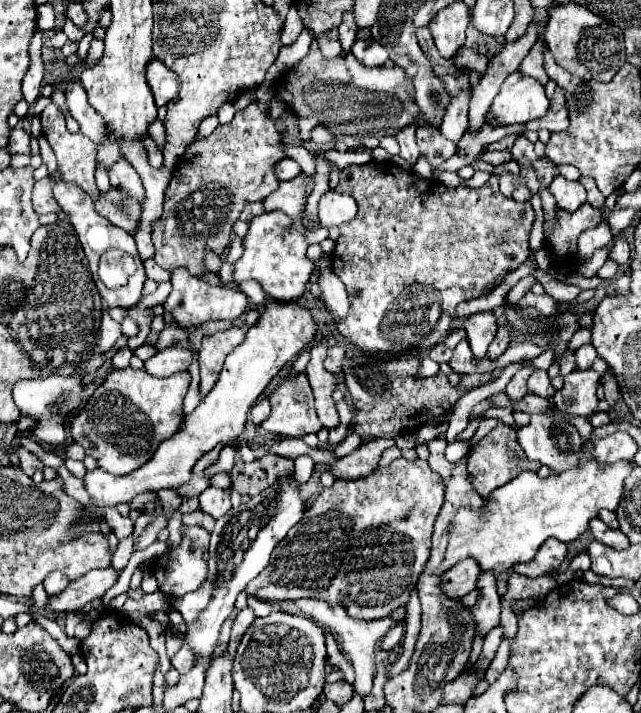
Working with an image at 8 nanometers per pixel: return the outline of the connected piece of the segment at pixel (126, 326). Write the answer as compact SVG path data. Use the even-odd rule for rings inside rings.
M127 312L125 318L121 320L121 332L123 332L123 336L127 336L127 338L139 334L139 324L129 316L129 312Z

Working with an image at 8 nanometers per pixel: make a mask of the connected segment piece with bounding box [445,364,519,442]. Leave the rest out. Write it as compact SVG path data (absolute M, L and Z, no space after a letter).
M509 364L507 368L503 368L503 372L501 372L501 376L499 376L497 380L491 380L489 384L483 384L483 386L479 386L479 388L473 388L473 390L469 390L463 398L459 398L457 404L455 404L455 406L451 408L451 412L449 412L449 428L447 428L447 432L445 432L445 440L447 440L447 442L455 442L457 436L467 428L467 416L471 414L473 406L475 406L477 402L489 398L489 396L495 394L495 392L503 392L505 386L507 386L507 382L511 380L511 376L513 376L517 370L519 370L517 364Z

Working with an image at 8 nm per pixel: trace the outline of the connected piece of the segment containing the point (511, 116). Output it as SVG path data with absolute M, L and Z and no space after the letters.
M515 72L503 82L501 92L495 96L487 112L487 124L525 124L545 116L547 110L549 100L545 96L545 88L535 78Z

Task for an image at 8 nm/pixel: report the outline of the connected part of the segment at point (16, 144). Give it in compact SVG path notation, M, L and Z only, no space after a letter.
M15 126L13 130L11 130L11 136L9 136L9 152L11 154L17 154L17 152L21 152L21 154L29 154L31 152L31 148L29 148L29 132L25 130L25 128L21 128L21 126Z

